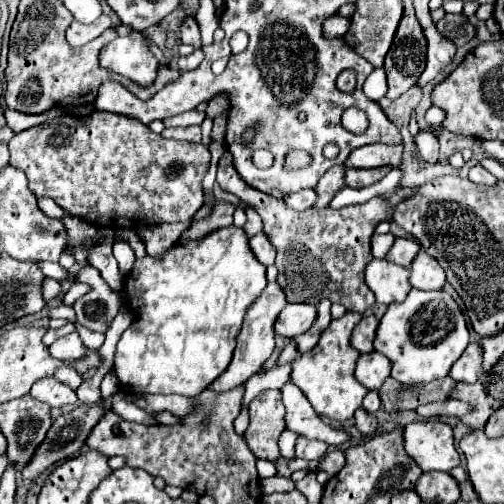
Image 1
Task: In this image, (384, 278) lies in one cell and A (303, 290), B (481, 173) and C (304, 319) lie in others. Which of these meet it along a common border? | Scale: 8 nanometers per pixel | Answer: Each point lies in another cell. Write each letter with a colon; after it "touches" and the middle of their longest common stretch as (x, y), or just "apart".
A: touches (366, 281)
B: apart
C: apart

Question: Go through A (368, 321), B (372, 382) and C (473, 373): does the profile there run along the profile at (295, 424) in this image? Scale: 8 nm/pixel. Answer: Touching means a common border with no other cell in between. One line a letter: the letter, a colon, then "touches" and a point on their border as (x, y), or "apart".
A: apart
B: apart
C: apart

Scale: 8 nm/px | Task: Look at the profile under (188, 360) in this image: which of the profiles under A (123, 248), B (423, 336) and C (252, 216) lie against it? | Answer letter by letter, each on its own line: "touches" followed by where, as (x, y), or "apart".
A: touches (132, 269)
B: apart
C: touches (245, 233)

